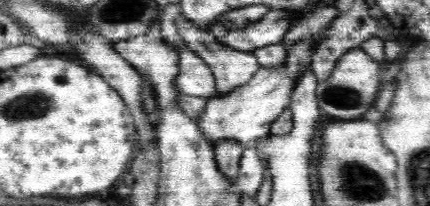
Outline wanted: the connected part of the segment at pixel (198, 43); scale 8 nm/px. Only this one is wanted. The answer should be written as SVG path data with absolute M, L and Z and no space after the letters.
M180 16L176 19L177 31L184 39L191 51L194 51L199 57L202 57L209 67L213 70L216 79L216 87L210 95L211 98L227 97L229 93L233 93L236 87L247 83L251 79L252 73L257 71L260 66L257 58L251 51L240 50L233 46L227 46L221 38L216 38L213 34L205 31L198 31L194 25L190 25L188 21L182 21Z

